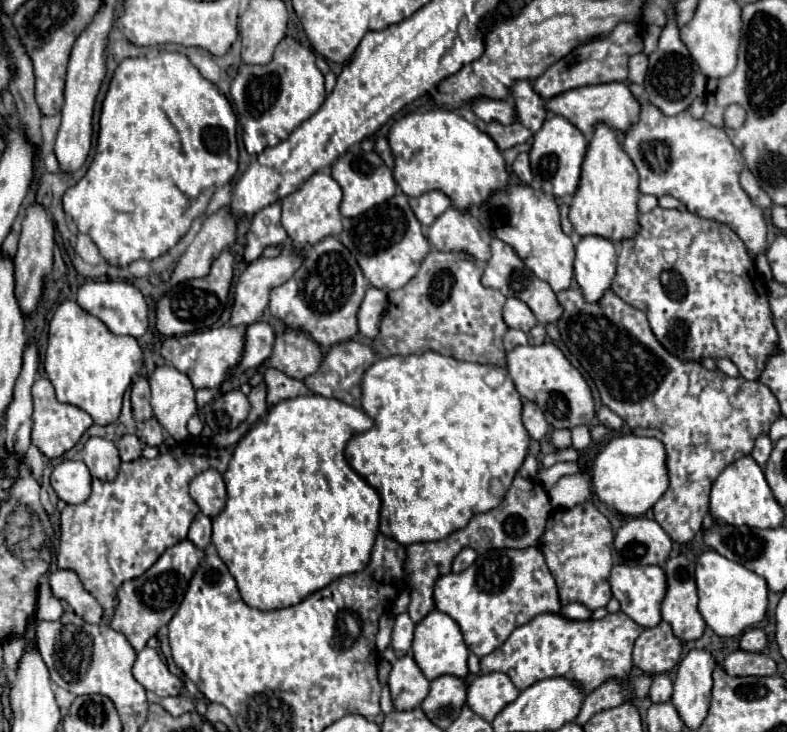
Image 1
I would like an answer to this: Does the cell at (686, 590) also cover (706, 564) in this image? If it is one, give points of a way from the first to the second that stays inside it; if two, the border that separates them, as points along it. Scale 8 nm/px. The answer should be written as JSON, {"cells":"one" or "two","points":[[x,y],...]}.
{"cells":"two","points":[[695,561],[694,578],[698,589],[698,606],[702,618],[705,620],[706,626]]}

